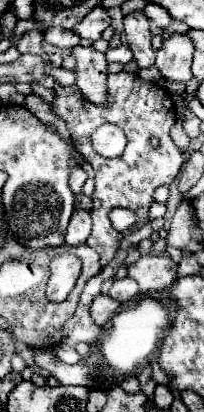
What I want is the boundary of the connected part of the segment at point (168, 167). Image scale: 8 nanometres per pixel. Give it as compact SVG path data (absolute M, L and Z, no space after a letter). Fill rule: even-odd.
M127 71L109 75L107 101L103 105L89 103L75 85L71 87L55 85L53 91L55 91L55 99L51 103L53 111L67 123L67 129L71 133L77 151L95 167L95 193L93 193L93 209L91 209L93 233L89 235L87 245L101 255L101 265L107 265L117 253L121 241L119 239L121 233L115 231L109 221L109 211L115 207L127 207L137 215L135 227L145 225L147 211L153 203L153 191L159 185L171 185L183 165L185 155L175 147L175 143L169 137L169 129L175 123L175 105L167 89L159 87L157 83L141 81L137 75L131 75ZM91 121L115 123L123 129L127 137L127 147L121 157L105 159L101 155L93 155L93 147L89 143L89 135L93 129ZM151 137L161 139L161 145L157 149L149 145Z

